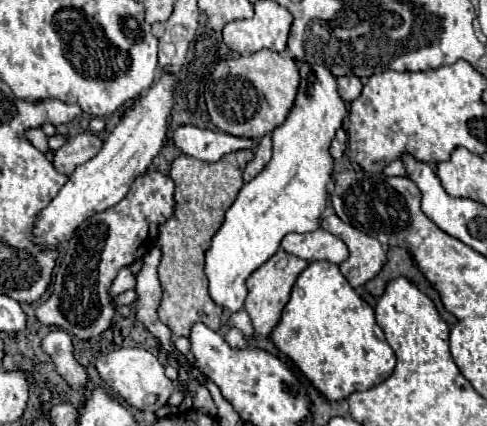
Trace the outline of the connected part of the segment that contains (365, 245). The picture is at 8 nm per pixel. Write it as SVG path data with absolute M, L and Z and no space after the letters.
M331 214L329 218L325 218L325 226L331 234L341 238L349 248L351 256L339 264L339 270L345 276L345 280L353 288L359 288L367 280L375 278L385 264L385 250L381 242L353 228L351 224L345 224L337 214Z

